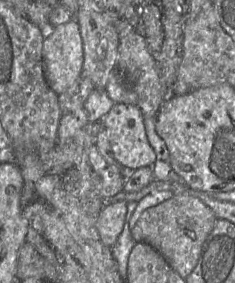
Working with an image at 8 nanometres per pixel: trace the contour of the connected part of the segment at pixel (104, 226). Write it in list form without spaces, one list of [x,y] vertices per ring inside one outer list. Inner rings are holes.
[[[116,200],[106,203],[98,217],[96,226],[101,241],[113,247],[121,234],[127,211],[127,201]]]

